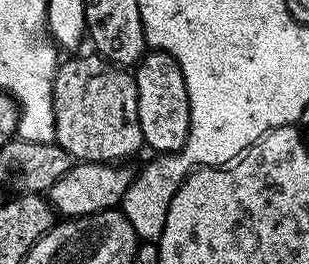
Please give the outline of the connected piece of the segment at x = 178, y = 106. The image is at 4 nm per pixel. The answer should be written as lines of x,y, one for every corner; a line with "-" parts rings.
151,50
144,54
133,73
137,84
137,120
141,124
144,143
152,146
156,155
174,154
185,144
191,123
189,92
177,60
166,50

